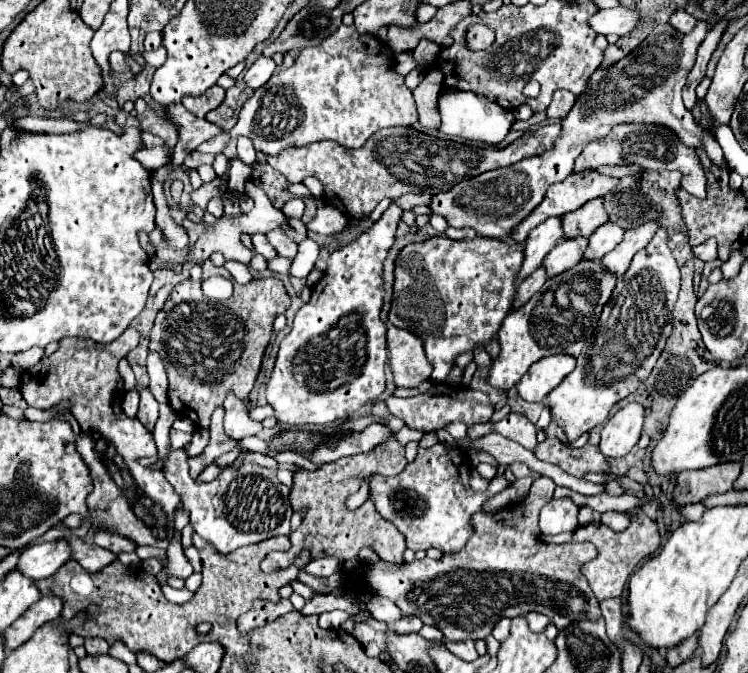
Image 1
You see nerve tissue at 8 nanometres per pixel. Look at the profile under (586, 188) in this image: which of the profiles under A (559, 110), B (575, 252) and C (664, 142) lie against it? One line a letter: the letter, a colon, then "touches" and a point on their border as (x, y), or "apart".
A: apart
B: apart
C: touches (584, 170)

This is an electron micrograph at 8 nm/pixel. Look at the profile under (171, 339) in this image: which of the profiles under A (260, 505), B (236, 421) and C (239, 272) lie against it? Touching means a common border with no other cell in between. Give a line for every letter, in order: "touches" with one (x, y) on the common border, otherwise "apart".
A: touches (171, 407)
B: touches (233, 394)
C: touches (242, 283)

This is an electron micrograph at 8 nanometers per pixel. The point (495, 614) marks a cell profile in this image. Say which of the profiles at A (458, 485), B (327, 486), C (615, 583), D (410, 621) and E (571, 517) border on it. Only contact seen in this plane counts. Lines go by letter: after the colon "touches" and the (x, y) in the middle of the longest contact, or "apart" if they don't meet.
A: touches (468, 538)
B: touches (391, 562)
C: touches (586, 562)
D: touches (416, 616)
E: touches (538, 516)

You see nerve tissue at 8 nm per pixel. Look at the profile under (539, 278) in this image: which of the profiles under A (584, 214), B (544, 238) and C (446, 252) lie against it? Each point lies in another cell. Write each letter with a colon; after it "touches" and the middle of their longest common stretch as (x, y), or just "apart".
A: apart
B: touches (529, 275)
C: touches (514, 296)

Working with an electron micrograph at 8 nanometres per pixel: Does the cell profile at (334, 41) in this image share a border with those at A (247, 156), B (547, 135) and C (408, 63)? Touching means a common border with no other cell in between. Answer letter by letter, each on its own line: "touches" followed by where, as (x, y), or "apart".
A: touches (251, 142)
B: touches (339, 142)
C: touches (395, 70)

